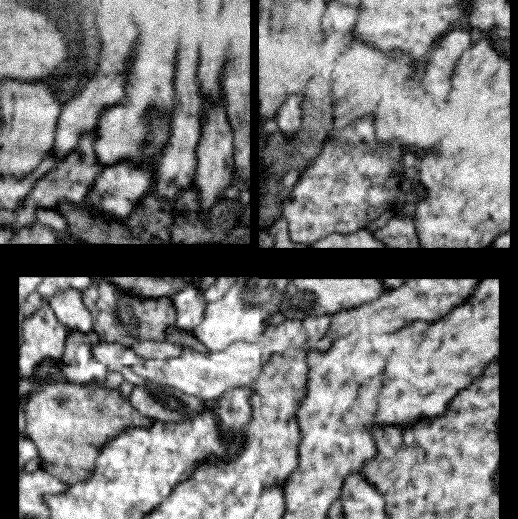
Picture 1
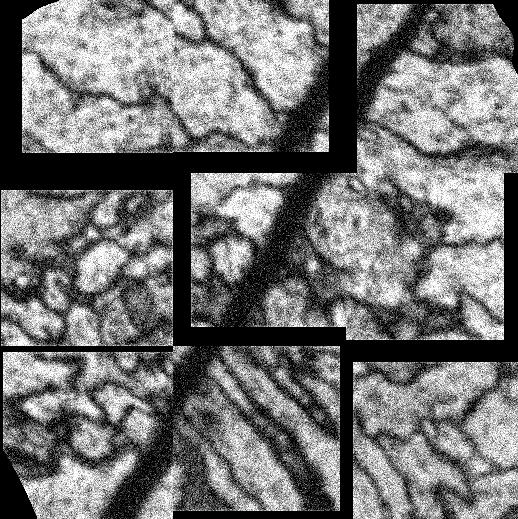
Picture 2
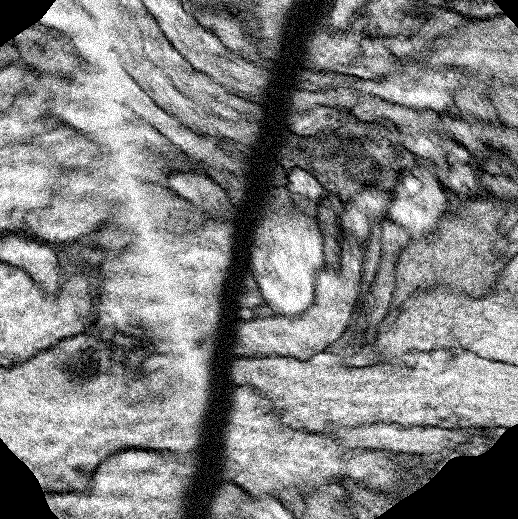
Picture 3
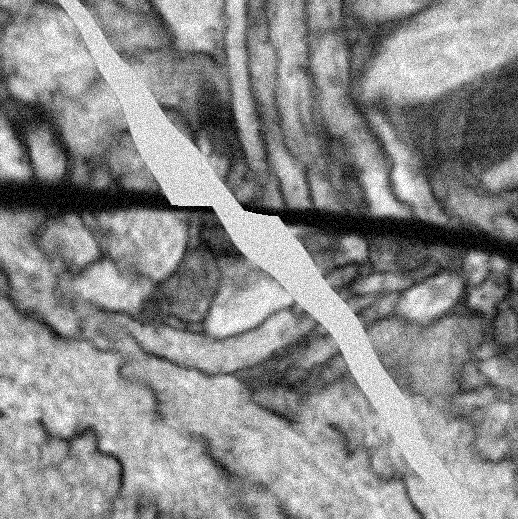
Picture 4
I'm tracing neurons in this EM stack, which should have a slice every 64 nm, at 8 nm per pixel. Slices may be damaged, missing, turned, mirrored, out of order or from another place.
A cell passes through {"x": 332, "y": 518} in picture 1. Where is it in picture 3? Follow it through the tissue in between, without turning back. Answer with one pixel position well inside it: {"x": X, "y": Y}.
{"x": 292, "y": 498}

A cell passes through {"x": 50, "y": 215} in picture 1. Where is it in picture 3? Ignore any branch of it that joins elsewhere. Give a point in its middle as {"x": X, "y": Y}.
{"x": 372, "y": 108}

